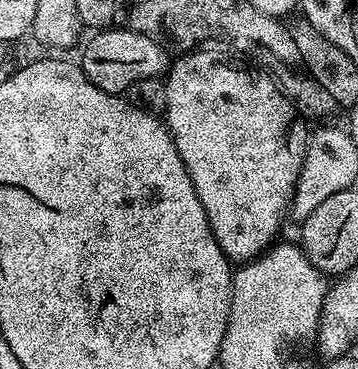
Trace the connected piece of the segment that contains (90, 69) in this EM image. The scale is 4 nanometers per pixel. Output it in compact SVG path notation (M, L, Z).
M130 27L108 28L106 32L94 33L90 38L92 40L87 45L82 45L81 67L84 74L101 90L123 94L129 86L133 86L133 82L141 82L141 78L163 76L168 71L168 49L158 40L131 31Z

